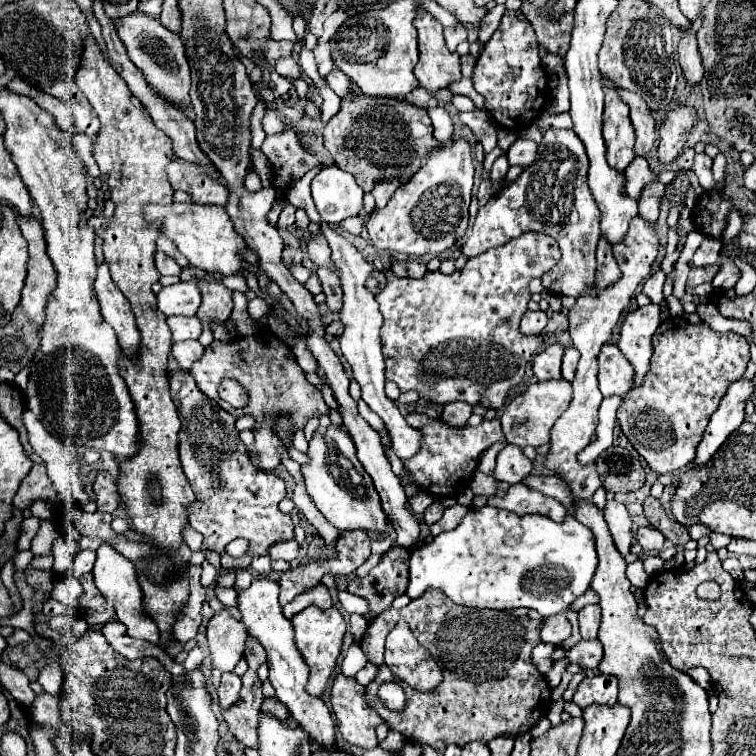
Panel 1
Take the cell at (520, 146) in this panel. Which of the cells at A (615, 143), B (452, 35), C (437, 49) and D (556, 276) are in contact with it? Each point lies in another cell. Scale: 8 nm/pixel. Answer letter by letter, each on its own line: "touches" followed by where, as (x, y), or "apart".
A: apart
B: apart
C: apart
D: touches (535, 157)

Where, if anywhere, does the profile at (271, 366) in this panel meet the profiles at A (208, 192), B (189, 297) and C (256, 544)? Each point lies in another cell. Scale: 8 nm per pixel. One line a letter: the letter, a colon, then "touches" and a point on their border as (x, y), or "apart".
A: apart
B: apart
C: touches (209, 397)

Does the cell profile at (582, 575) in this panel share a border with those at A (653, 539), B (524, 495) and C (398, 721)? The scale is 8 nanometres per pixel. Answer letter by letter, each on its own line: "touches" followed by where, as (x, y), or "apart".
A: apart
B: touches (529, 513)
C: touches (456, 602)

